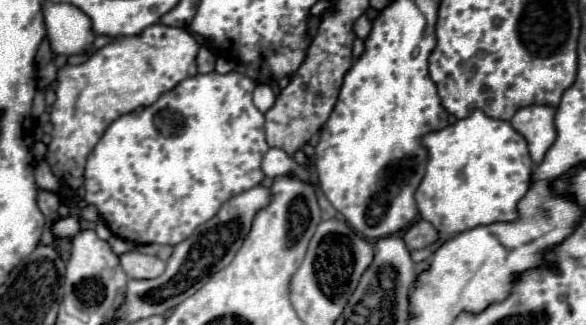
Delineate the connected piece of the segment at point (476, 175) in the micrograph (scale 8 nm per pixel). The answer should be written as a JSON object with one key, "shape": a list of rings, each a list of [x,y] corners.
{"shape":[[[474,110],[468,118],[446,126],[444,130],[432,132],[424,138],[424,146],[430,152],[430,162],[426,166],[426,176],[416,190],[418,210],[424,220],[428,220],[440,234],[454,236],[476,226],[490,222],[510,222],[516,218],[516,204],[530,188],[530,174],[534,162],[528,154],[526,140],[510,126],[510,122],[498,122],[482,110]]]}

